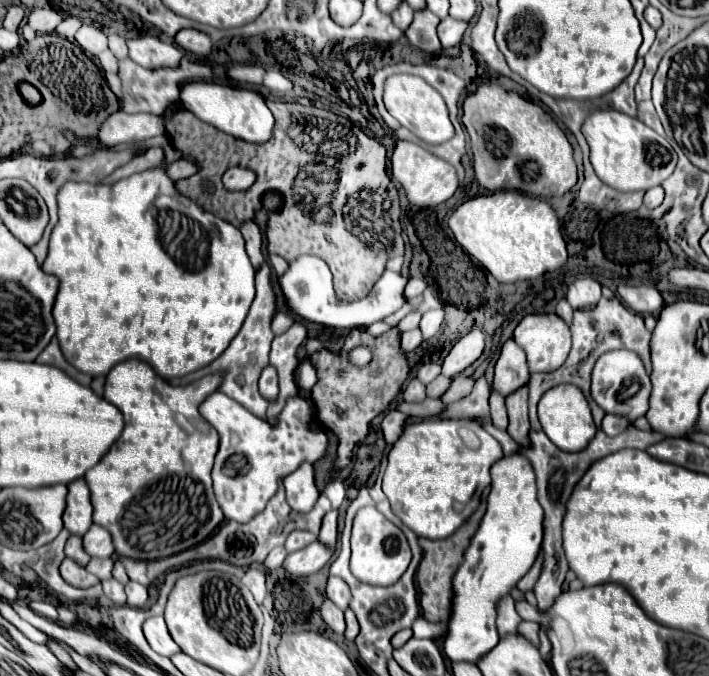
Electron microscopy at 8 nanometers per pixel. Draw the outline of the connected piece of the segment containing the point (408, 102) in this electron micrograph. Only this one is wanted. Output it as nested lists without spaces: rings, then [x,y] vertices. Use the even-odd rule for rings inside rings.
[[[394,74],[384,82],[384,106],[386,110],[412,134],[416,134],[420,140],[428,144],[442,144],[454,136],[454,126],[448,118],[446,104],[442,102],[442,96],[426,84],[418,76],[410,74]]]

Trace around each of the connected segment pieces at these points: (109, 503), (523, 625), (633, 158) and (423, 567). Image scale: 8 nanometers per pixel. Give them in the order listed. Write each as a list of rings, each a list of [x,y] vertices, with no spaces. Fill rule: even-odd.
[[[124,360],[106,376],[104,398],[122,412],[126,426],[98,466],[86,472],[86,482],[92,494],[94,522],[110,530],[116,554],[136,560],[178,554],[206,540],[224,520],[210,478],[218,432],[198,412],[202,400],[216,392],[222,378],[223,374],[210,374],[188,386],[170,386],[142,360]],[[164,504],[178,506],[172,522],[192,520],[190,538],[182,538],[182,532],[176,532],[178,526],[164,522],[160,516]]]
[[[520,622],[518,626],[518,632],[526,638],[532,638],[532,642],[538,646],[538,632],[540,632],[540,626],[534,624],[534,622]]]
[[[596,110],[582,124],[582,134],[590,146],[590,162],[602,182],[622,192],[648,190],[666,180],[676,166],[676,152],[670,142],[658,136],[638,118],[618,110]]]
[[[482,498],[480,506],[474,510],[474,514],[446,540],[430,540],[430,546],[434,546],[434,554],[424,554],[420,566],[418,566],[418,586],[420,586],[420,606],[422,606],[422,616],[428,620],[428,622],[434,622],[434,624],[440,624],[440,622],[446,622],[448,616],[450,616],[450,604],[452,604],[452,576],[458,568],[458,564],[462,562],[462,556],[464,556],[464,550],[466,546],[470,544],[476,528],[478,528],[478,522],[482,518],[482,514],[486,512],[486,500]]]

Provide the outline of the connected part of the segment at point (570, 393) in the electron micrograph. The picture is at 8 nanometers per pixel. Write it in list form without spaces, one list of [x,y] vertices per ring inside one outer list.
[[[558,384],[552,390],[548,390],[538,402],[538,418],[542,422],[542,430],[546,432],[546,436],[560,450],[566,450],[566,452],[586,448],[590,438],[596,434],[596,426],[594,426],[594,420],[590,414],[588,400],[584,398],[582,390],[574,384]]]

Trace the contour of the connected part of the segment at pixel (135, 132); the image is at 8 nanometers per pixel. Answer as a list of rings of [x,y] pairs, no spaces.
[[[118,110],[110,116],[98,132],[103,145],[116,146],[121,143],[137,142],[166,134],[164,118],[154,114],[126,114]]]

